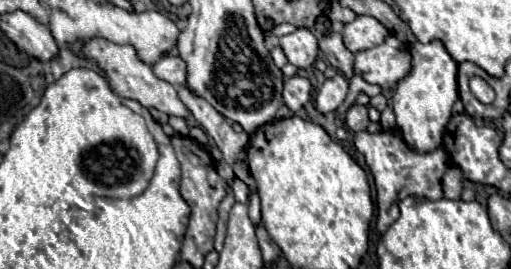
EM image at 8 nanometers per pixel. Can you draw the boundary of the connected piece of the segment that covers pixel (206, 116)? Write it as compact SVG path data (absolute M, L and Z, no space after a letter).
M185 85L179 89L179 97L185 103L185 107L193 113L199 127L219 147L223 159L216 164L216 169L219 171L219 175L225 179L225 183L231 187L233 181L235 181L233 164L237 159L237 155L239 155L239 151L245 147L245 143L249 143L249 135L245 131L235 133L231 123L221 113L217 113L205 99L195 97Z

